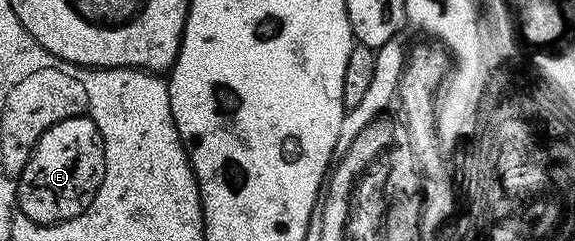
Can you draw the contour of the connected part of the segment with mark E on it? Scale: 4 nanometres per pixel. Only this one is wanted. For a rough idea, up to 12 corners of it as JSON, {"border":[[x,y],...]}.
{"border":[[88,115],[51,125],[16,176],[33,223],[87,210],[105,176]]}

